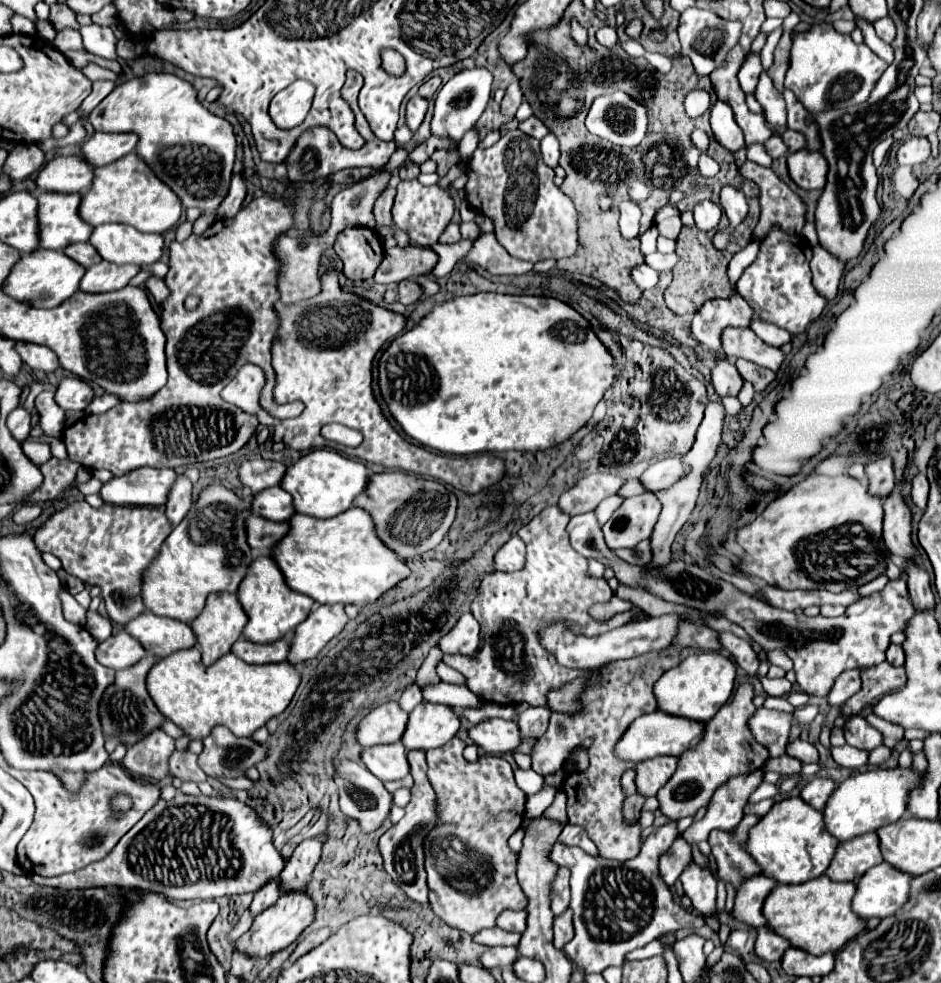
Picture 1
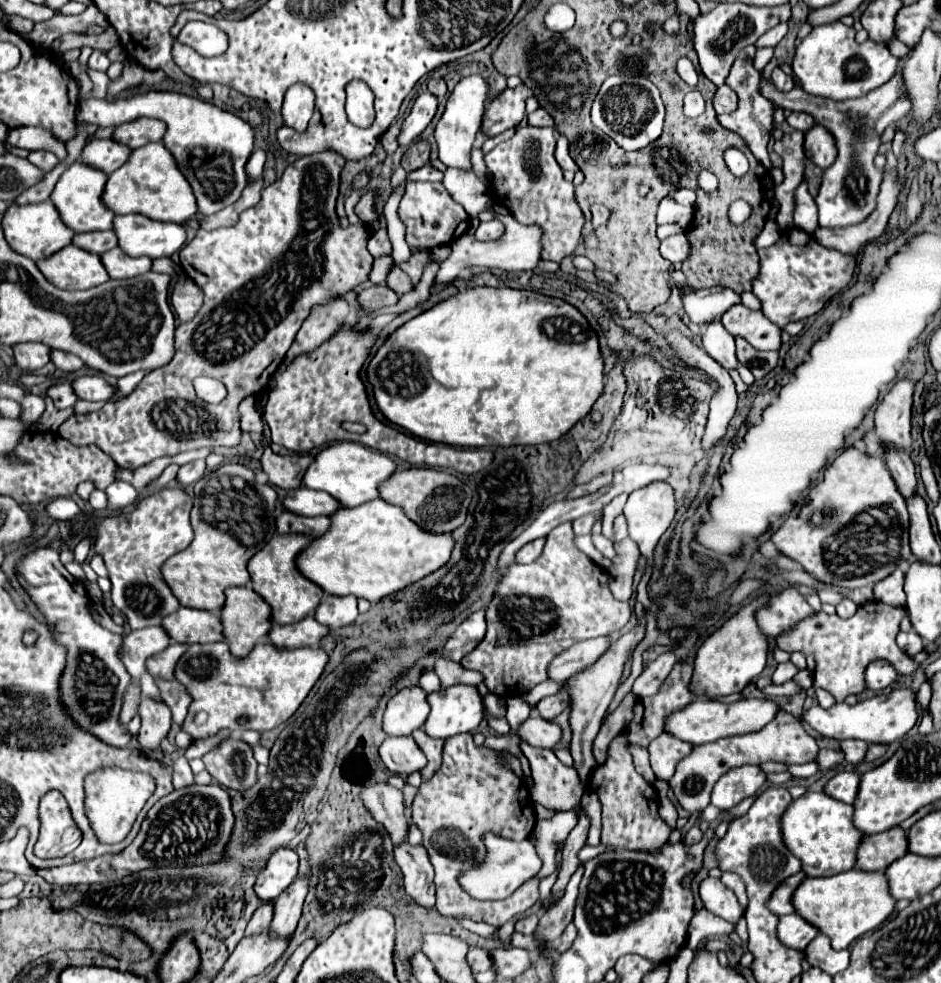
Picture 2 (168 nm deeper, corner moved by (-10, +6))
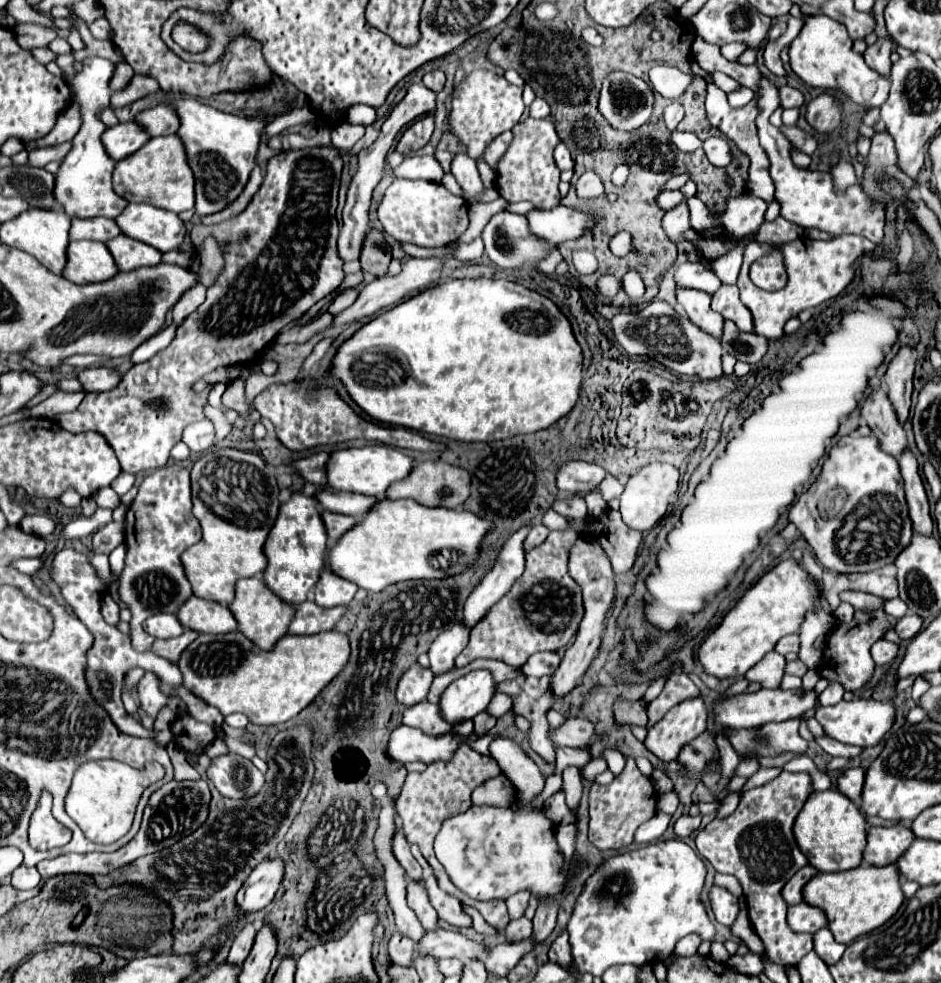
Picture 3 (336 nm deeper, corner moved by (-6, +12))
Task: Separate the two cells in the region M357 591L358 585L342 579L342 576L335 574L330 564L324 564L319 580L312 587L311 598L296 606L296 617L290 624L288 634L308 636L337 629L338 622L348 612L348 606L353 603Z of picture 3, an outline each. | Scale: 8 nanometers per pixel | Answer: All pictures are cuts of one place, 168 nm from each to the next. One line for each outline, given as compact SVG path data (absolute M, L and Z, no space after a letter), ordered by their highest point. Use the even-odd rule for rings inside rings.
M327 563L321 570L319 580L316 580L312 587L311 599L319 607L350 606L357 591L358 585L342 579L342 576L335 574L330 564Z
M311 598L296 608L296 617L288 629L290 635L308 636L332 631L337 629L338 622L348 612L348 606L319 607Z

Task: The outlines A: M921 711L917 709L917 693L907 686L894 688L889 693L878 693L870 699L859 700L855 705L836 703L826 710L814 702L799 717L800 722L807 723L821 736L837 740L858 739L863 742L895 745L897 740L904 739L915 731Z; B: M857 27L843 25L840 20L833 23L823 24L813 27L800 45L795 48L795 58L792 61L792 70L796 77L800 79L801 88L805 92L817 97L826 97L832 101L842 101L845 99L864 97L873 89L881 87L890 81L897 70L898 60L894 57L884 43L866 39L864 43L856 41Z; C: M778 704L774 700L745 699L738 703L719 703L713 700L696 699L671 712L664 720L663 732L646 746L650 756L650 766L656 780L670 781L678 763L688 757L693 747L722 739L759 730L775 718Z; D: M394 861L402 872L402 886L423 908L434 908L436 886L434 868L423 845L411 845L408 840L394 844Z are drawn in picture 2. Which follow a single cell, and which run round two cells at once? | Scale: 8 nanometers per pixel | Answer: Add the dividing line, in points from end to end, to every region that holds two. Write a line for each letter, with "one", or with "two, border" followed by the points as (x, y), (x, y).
A: one
B: one
C: two, border (663, 732), (685, 740), (693, 746)
D: one

